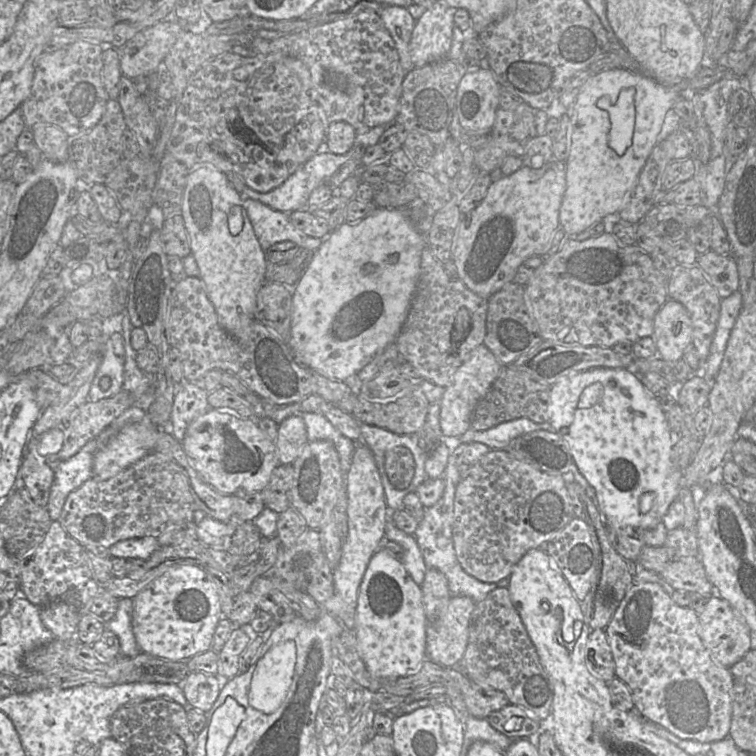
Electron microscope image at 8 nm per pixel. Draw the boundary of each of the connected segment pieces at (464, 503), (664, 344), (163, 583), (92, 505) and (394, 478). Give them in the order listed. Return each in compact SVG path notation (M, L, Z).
M490 450L488 453L481 456L473 465L463 466L462 463L462 466L459 469L461 470L462 479L456 487L454 498L454 522L452 530L454 550L464 571L479 581L484 583L495 583L503 578L509 578L513 567L520 561L527 551L535 548L544 549L546 543L555 538L557 534L575 518L571 499L562 476L550 475L539 471L533 466L518 460L506 450Z
M668 299L657 311L653 320L652 338L657 356L675 363L683 357L684 350L691 344L692 327L685 307Z
M176 564L133 598L133 635L141 653L181 661L210 650L216 626L224 617L214 582L203 567Z
M153 451L108 480L90 478L72 491L58 521L86 550L110 549L115 543L131 538L158 538L170 525L194 522L195 512L185 475L166 455Z
M393 447L385 453L384 468L393 487L403 490L409 486L414 475L413 455L406 447Z

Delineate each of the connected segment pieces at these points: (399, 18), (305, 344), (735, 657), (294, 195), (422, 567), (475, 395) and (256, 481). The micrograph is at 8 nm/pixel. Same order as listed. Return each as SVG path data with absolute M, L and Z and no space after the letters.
M384 6L379 16L395 43L403 70L406 73L411 71L415 66L410 56L409 44L416 20L407 8L400 6Z
M378 209L356 223L344 222L323 239L307 269L292 288L289 347L296 361L306 368L345 381L394 343L408 316L420 272L426 236L407 218L403 209Z
M716 597L707 599L703 611L698 614L698 619L702 643L721 666L729 669L752 649L752 632L726 600Z
M383 125L376 126L366 132L357 133L354 145L345 154L334 154L325 148L321 149L307 162L302 164L280 186L269 192L257 192L246 186L240 194L245 198L258 200L272 209L284 213L307 209L309 196L316 187L326 185L336 192L346 178L358 173L358 169L362 165L362 158L366 149L379 143L379 139L384 133L386 127L387 126Z
M389 515L385 524L385 539L398 543L403 549L401 563L417 585L424 581L427 567L413 535L406 534L396 527Z
M484 343L474 348L467 355L463 363L455 371L450 384L445 387L442 398L438 402L443 438L460 437L470 429L471 415L475 406L486 395L502 367Z
M210 408L189 424L181 445L204 482L216 491L227 495L262 492L268 484L273 470L279 464L275 442L258 428L256 420L242 418L232 411Z

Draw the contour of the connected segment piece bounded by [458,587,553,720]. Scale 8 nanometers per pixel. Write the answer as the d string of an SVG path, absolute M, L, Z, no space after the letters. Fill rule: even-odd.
M497 587L487 597L476 603L469 626L469 638L464 656L458 664L466 675L477 684L500 690L507 696L510 704L526 709L533 717L544 720L552 711L553 686L543 667L537 650L514 607L507 588Z

